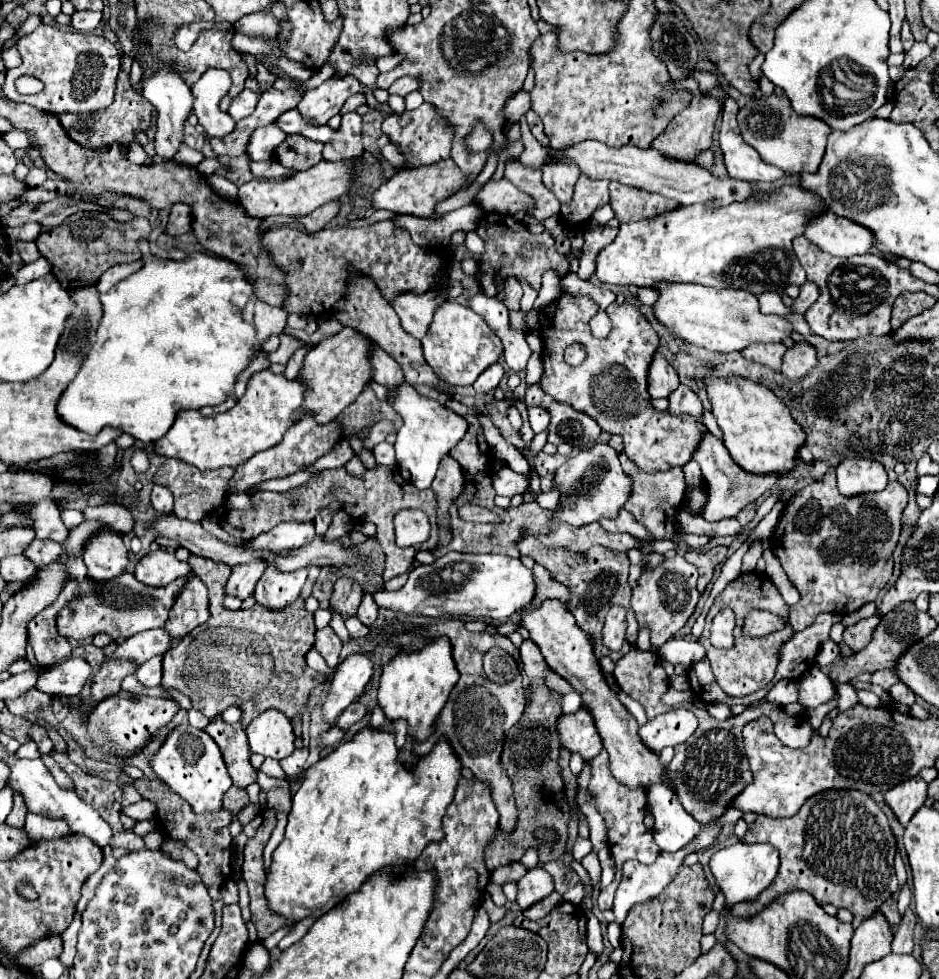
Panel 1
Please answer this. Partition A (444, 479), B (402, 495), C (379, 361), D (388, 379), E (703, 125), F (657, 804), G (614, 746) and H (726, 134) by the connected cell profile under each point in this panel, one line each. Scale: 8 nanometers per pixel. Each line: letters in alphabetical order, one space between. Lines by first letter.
A
B
C D
E
F
G
H

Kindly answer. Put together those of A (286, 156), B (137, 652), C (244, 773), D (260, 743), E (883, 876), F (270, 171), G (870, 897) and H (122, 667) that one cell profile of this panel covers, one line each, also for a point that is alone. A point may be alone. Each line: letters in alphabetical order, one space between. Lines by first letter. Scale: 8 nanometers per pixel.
A
B
C
D
E G
F
H

